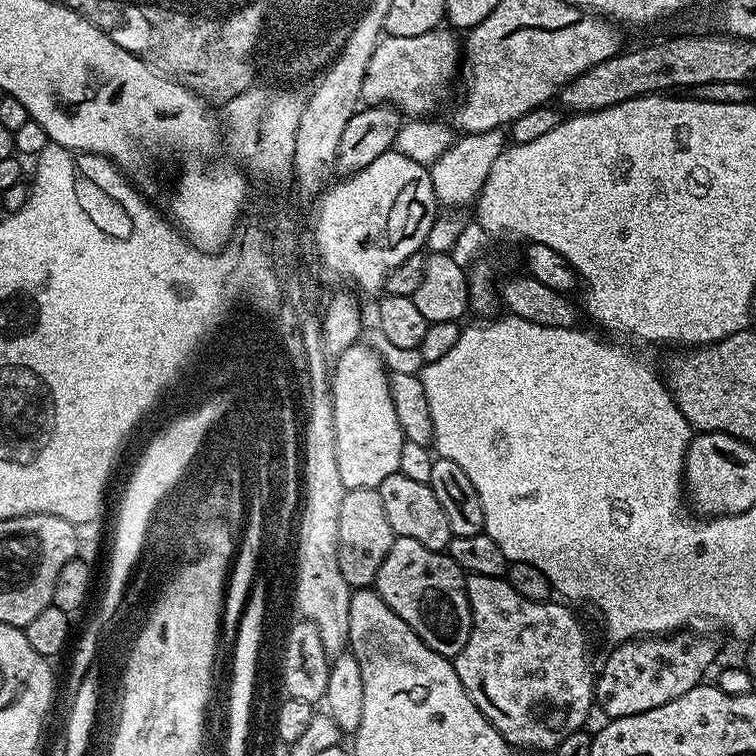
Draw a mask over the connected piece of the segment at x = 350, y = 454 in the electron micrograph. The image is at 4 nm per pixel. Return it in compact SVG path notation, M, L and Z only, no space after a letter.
M357 342L335 357L335 366L331 369L332 409L334 410L334 430L336 431L336 453L338 454L338 471L345 489L379 488L390 474L400 471L402 446L406 443L404 431L400 429L398 414L392 401L390 372L384 369L380 356L364 342Z

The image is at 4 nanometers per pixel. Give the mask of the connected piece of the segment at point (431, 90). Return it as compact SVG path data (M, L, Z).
M444 31L427 32L410 38L385 35L373 51L365 71L363 103L376 106L387 102L408 118L424 118L429 115L427 112L434 111L448 83L455 78L456 67L462 64L462 44L456 41L457 33Z

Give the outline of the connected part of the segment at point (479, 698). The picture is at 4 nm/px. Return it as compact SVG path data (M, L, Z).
M468 576L464 582L464 589L468 595L468 605L472 611L472 629L470 630L470 638L466 642L466 646L454 658L456 673L462 682L462 686L466 690L466 694L470 694L470 698L474 702L474 706L478 706L478 710L498 729L509 745L516 746L521 744L524 748L548 748L555 750L562 742L562 738L569 730L576 730L581 727L580 724L584 718L584 652L580 649L580 644L576 641L576 632L572 629L572 616L563 608L563 603L530 602L526 598L522 598L522 594L518 594L518 590L514 590L507 579L499 576Z

